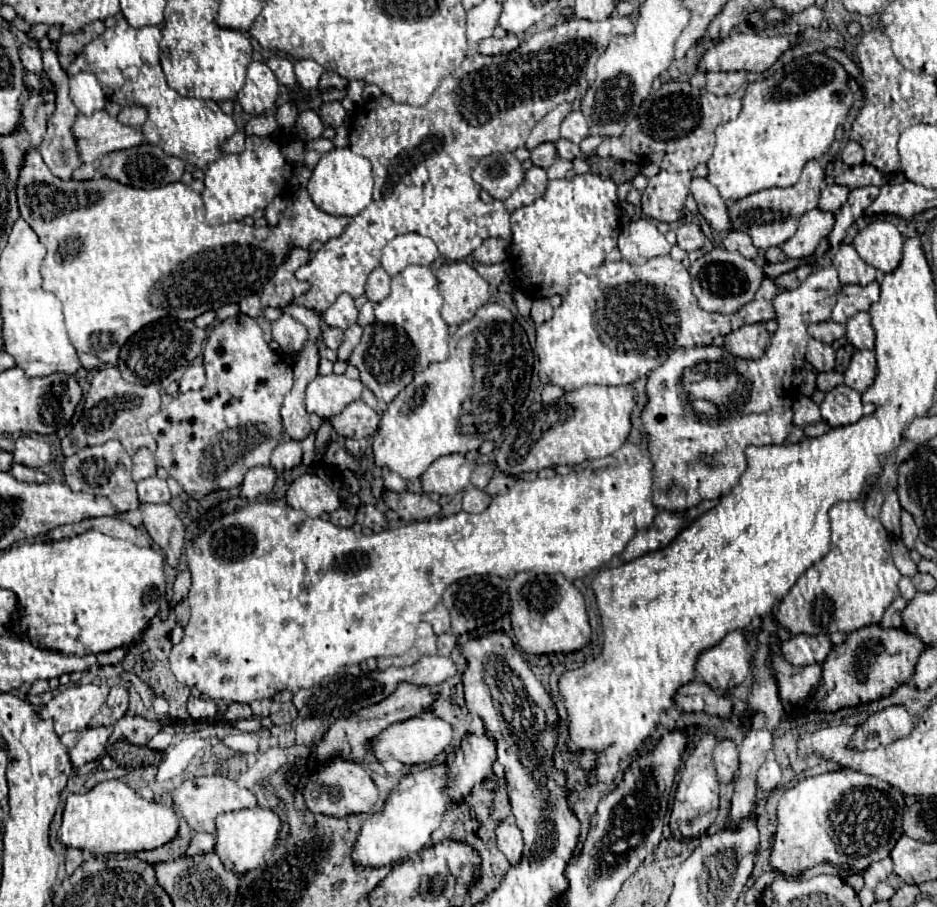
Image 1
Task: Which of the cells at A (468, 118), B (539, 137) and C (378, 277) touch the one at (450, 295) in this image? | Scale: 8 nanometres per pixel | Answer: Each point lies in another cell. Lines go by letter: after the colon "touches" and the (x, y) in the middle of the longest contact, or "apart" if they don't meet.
A: touches (457, 260)
B: apart
C: apart

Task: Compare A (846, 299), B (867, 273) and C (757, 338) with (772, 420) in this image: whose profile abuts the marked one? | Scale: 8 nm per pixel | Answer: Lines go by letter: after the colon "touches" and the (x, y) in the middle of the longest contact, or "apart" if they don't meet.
A: touches (835, 302)
B: touches (836, 272)
C: touches (748, 358)

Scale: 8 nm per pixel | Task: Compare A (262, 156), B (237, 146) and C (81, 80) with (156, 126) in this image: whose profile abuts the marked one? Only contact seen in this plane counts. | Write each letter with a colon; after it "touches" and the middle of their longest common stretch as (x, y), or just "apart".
A: touches (214, 161)
B: touches (224, 142)
C: touches (96, 78)

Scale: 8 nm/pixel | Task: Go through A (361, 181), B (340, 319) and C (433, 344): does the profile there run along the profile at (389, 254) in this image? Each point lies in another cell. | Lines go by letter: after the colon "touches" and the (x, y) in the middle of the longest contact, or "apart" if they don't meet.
A: apart
B: apart
C: touches (411, 264)

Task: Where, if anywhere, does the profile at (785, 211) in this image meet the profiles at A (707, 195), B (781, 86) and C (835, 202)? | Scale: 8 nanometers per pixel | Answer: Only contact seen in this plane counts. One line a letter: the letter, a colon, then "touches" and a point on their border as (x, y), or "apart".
A: touches (728, 215)
B: touches (775, 186)
C: touches (820, 194)

